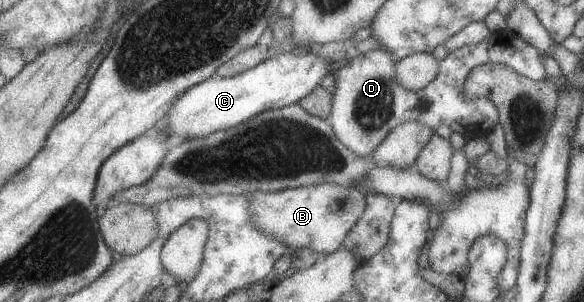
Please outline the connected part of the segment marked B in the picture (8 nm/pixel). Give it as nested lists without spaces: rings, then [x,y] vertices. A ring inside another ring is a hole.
[[[335,183],[304,186],[277,192],[255,192],[250,196],[249,208],[255,226],[277,238],[279,242],[296,248],[310,248],[324,257],[343,245],[347,234],[357,225],[368,204],[368,195],[362,190]]]

